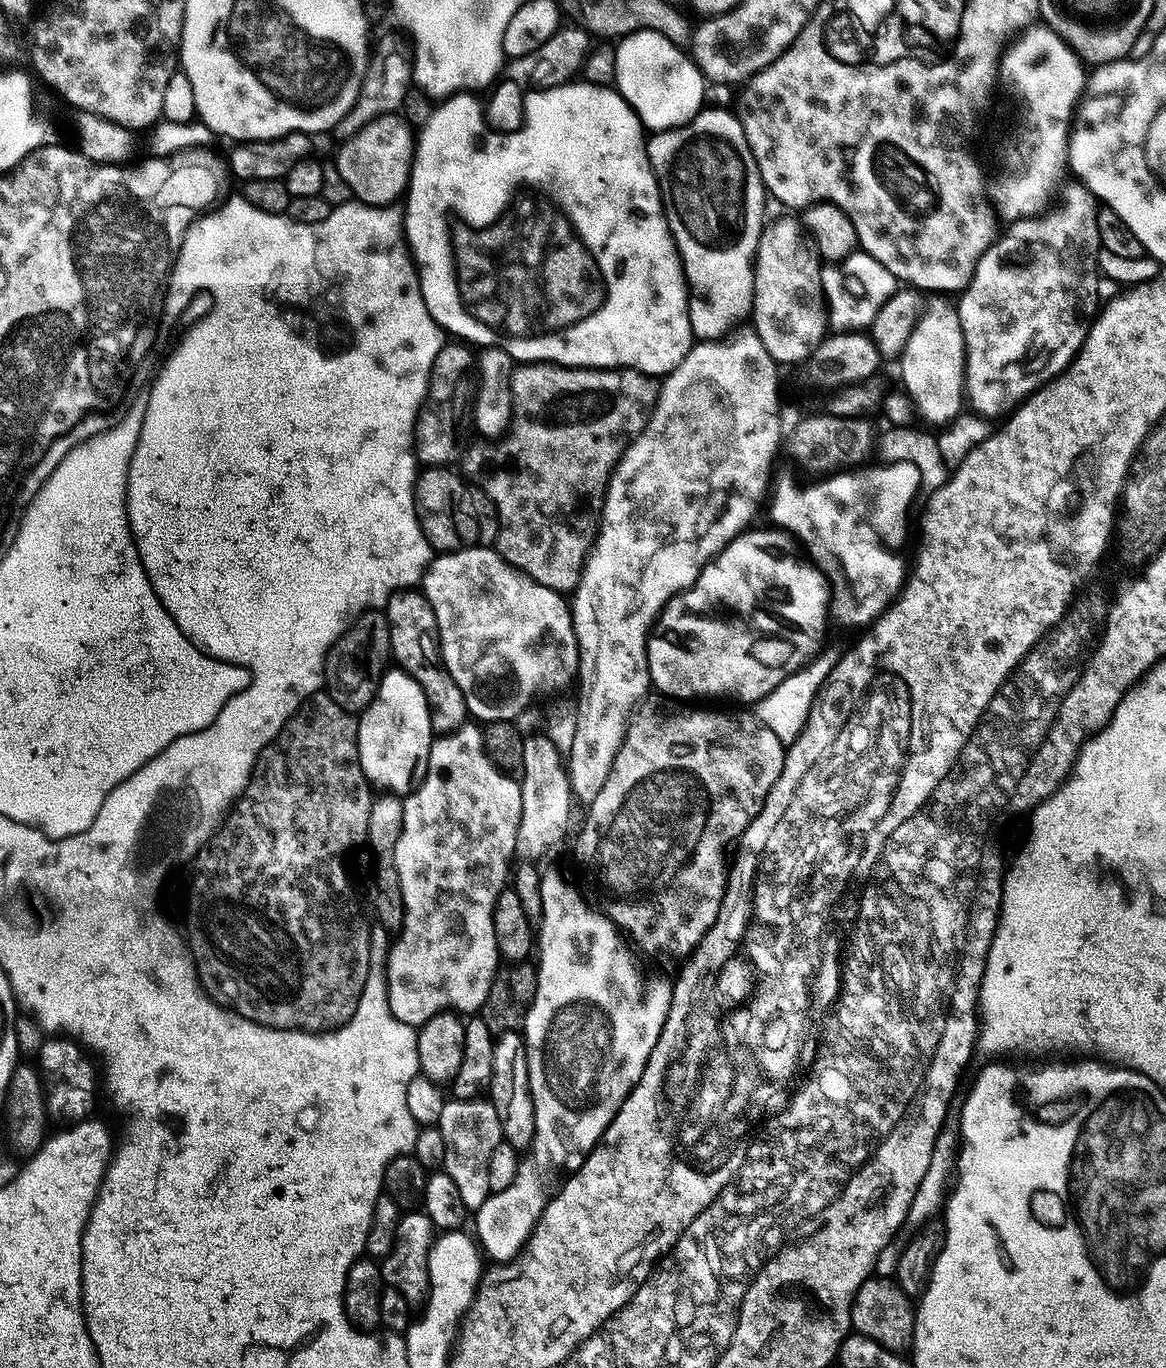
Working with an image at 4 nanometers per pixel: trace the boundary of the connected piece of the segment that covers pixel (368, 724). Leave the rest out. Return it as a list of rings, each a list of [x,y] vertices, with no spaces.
[[[403,670],[385,672],[376,696],[359,713],[358,719],[358,754],[369,784],[377,789],[397,792],[397,797],[400,798],[416,791],[417,786],[426,778],[434,739],[428,699],[424,697],[416,679]]]

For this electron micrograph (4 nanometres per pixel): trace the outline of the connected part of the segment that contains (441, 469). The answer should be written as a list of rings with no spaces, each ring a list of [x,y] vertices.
[[[428,466],[417,475],[416,483],[412,489],[412,497],[416,503],[416,517],[420,523],[420,529],[428,543],[437,553],[460,552],[464,548],[471,548],[477,543],[480,536],[480,516],[476,513],[476,504],[468,493],[469,485],[465,477],[459,471],[451,472],[448,466]]]

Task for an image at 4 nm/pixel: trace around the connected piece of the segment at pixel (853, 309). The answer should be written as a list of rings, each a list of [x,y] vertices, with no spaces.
[[[857,250],[842,261],[842,268],[852,281],[844,285],[836,276],[825,275],[822,280],[822,291],[826,301],[826,320],[833,333],[860,332],[871,329],[875,312],[898,290],[898,281],[882,262],[878,262],[869,252]]]

